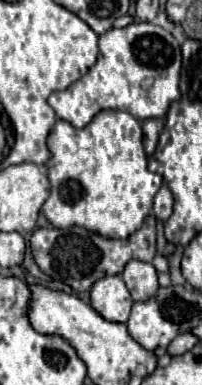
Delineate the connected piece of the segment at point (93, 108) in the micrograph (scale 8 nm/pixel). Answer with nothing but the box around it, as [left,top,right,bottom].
[49,22,181,128]

